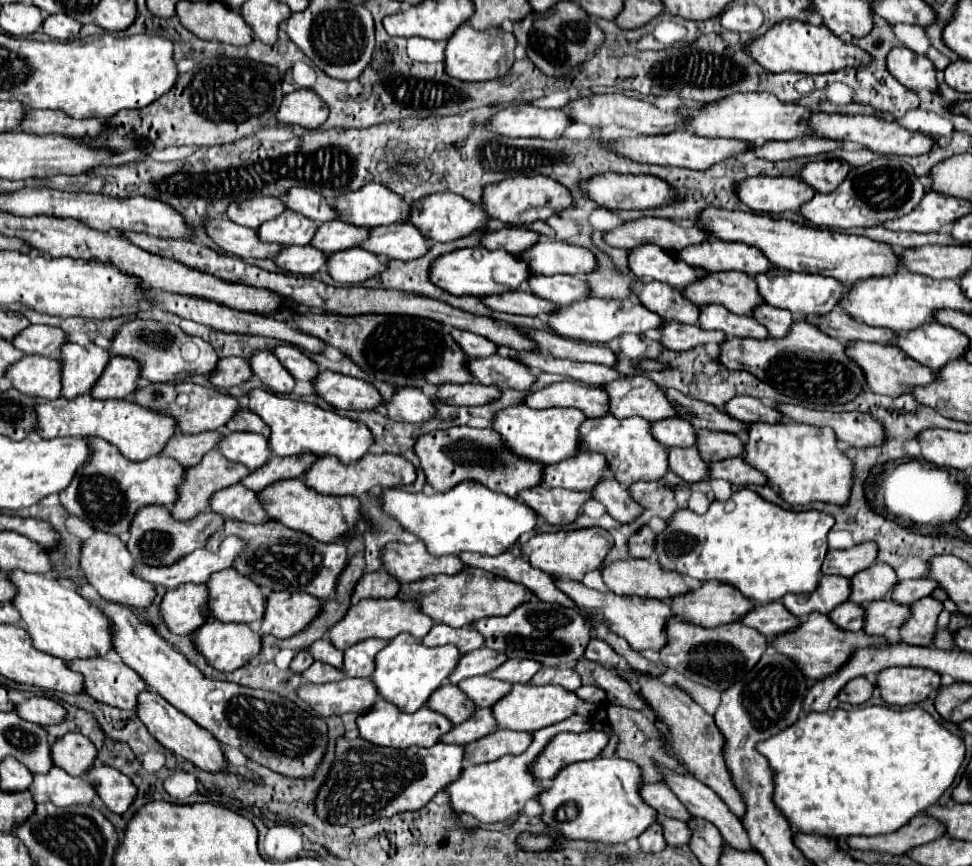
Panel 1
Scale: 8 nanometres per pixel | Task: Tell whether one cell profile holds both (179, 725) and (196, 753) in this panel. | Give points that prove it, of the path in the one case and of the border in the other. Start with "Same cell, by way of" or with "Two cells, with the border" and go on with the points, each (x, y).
Same cell, by way of (195, 755)

